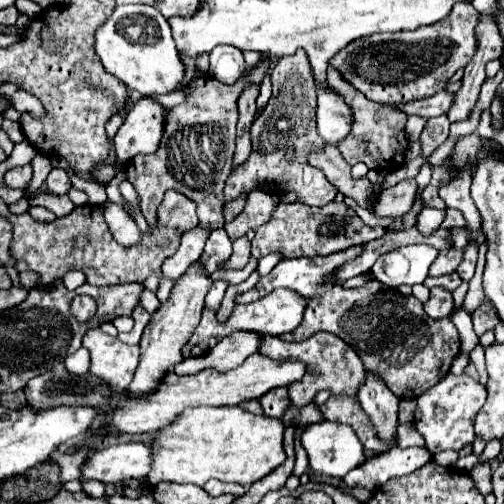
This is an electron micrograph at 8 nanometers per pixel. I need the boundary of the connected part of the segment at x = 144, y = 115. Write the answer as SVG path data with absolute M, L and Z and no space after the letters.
M152 98L132 102L132 110L124 116L124 124L114 138L116 158L128 162L136 154L156 152L164 134L164 114L168 114L168 108Z

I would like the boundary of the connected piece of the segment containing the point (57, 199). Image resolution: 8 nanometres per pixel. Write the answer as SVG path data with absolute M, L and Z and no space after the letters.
M37 194L29 200L30 206L44 206L54 212L57 218L62 218L74 210L75 205L72 204L68 196L56 196L53 194Z

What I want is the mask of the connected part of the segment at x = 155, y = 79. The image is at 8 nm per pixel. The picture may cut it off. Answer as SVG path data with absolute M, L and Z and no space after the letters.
M116 6L114 14L96 32L96 54L106 72L142 96L160 96L184 86L186 66L176 50L166 18L154 6Z

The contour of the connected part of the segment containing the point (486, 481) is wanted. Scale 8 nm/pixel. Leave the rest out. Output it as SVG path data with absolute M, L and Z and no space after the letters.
M476 464L470 472L470 476L476 482L476 488L482 492L482 496L486 497L492 492L492 484L490 484L490 466L484 464Z

